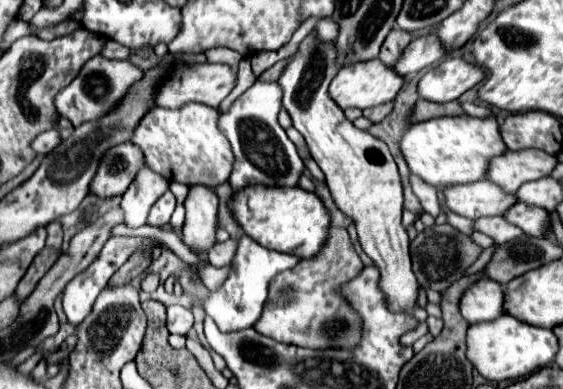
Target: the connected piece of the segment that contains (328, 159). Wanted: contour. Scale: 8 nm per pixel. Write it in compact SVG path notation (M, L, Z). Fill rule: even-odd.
M309 34L291 64L279 78L283 90L283 108L289 112L295 130L305 138L313 160L327 178L333 202L349 216L357 228L363 252L379 270L379 288L385 294L385 304L393 314L409 314L415 320L425 320L427 312L417 304L419 284L411 270L409 236L401 224L403 190L397 164L387 144L365 130L355 128L343 110L329 98L329 84L337 74L335 44L321 44Z

